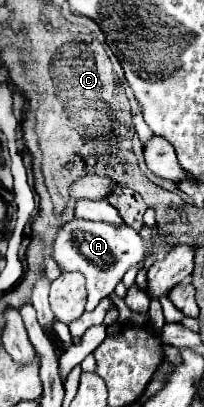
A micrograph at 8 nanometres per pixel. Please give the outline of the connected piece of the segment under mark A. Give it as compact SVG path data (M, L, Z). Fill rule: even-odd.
M73 219L71 223L65 223L61 229L59 229L59 235L57 235L57 241L55 241L55 251L53 251L53 259L65 269L65 271L79 271L85 275L87 279L87 311L95 309L97 303L105 297L105 295L111 295L117 287L117 283L123 279L123 275L129 271L129 267L135 267L139 263L143 263L157 247L159 247L159 241L163 241L163 235L157 233L153 235L149 241L145 241L135 229L123 225L123 227L109 227L109 223L95 223L95 221L85 221L85 219Z

